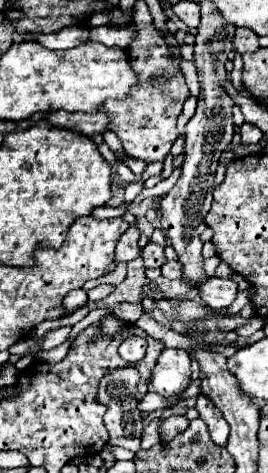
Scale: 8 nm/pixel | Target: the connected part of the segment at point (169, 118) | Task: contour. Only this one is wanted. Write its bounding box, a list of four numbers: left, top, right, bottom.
[103,28,189,162]

